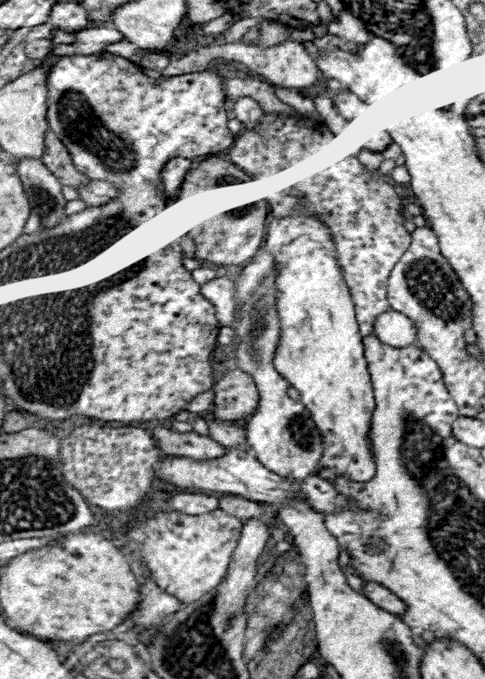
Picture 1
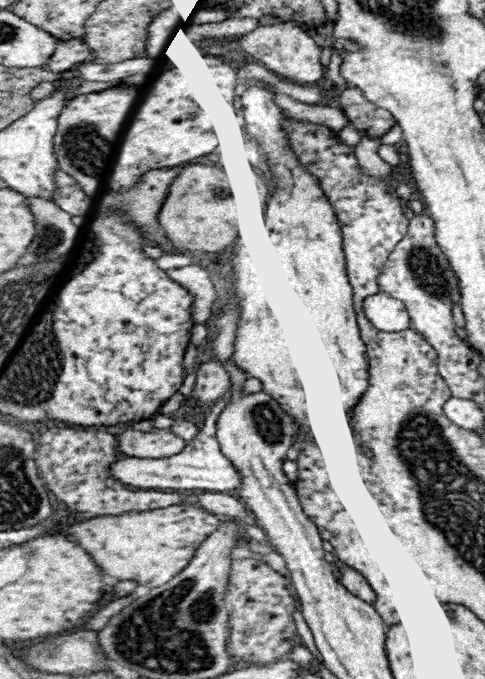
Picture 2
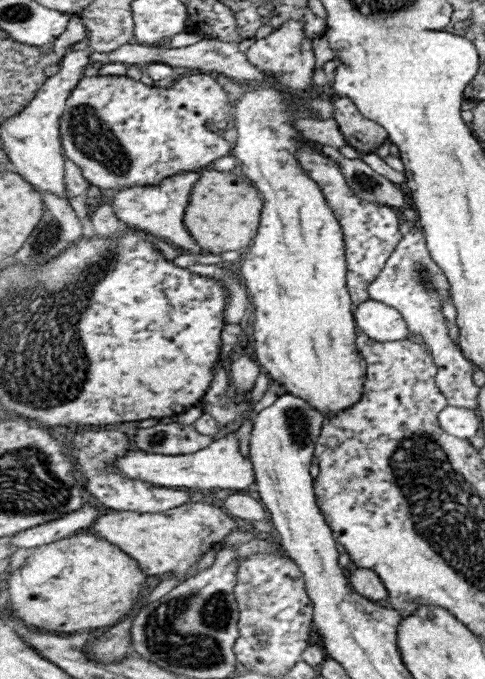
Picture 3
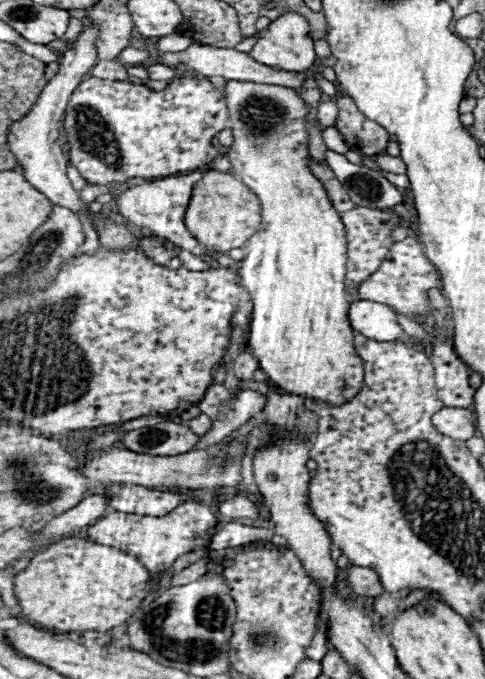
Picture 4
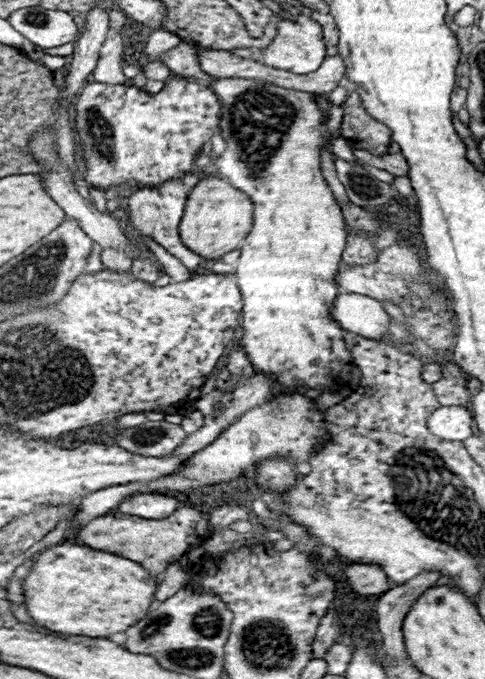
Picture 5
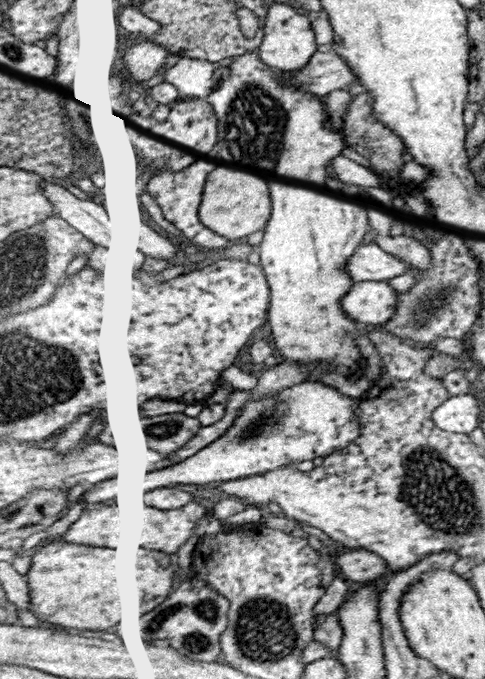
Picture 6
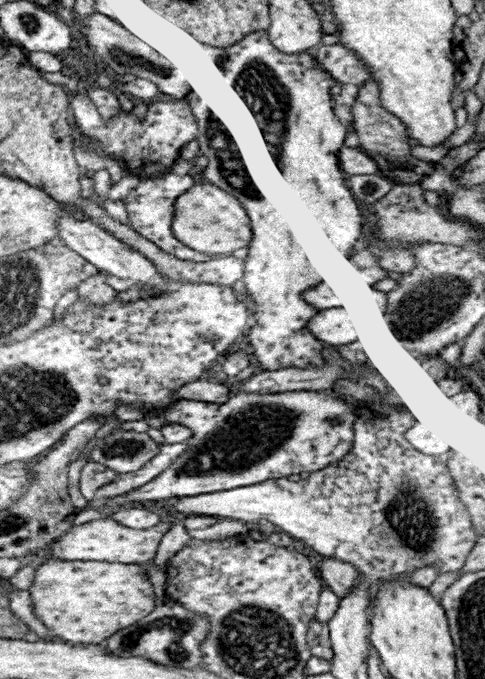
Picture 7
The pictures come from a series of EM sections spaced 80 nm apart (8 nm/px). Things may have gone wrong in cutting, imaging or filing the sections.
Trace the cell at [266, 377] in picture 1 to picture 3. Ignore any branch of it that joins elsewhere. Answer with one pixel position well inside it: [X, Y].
[361, 636]

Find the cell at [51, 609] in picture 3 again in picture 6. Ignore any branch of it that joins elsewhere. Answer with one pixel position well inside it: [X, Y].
[77, 587]

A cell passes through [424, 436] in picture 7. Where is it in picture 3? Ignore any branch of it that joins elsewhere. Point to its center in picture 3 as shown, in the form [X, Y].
[462, 423]

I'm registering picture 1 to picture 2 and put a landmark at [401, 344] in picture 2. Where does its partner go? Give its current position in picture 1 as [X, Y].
[404, 362]

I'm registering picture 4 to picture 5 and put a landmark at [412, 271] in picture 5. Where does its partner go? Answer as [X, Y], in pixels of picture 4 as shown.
[411, 268]

